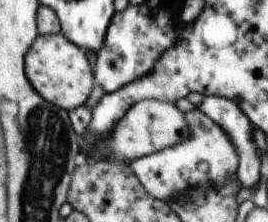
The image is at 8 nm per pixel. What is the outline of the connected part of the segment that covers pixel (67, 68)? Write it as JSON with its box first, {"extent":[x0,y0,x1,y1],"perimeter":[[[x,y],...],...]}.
{"extent":[25,33,94,111],"perimeter":[[[61,33],[37,36],[25,56],[25,72],[33,88],[51,104],[70,111],[86,103],[93,90],[94,75],[85,51]]]}

